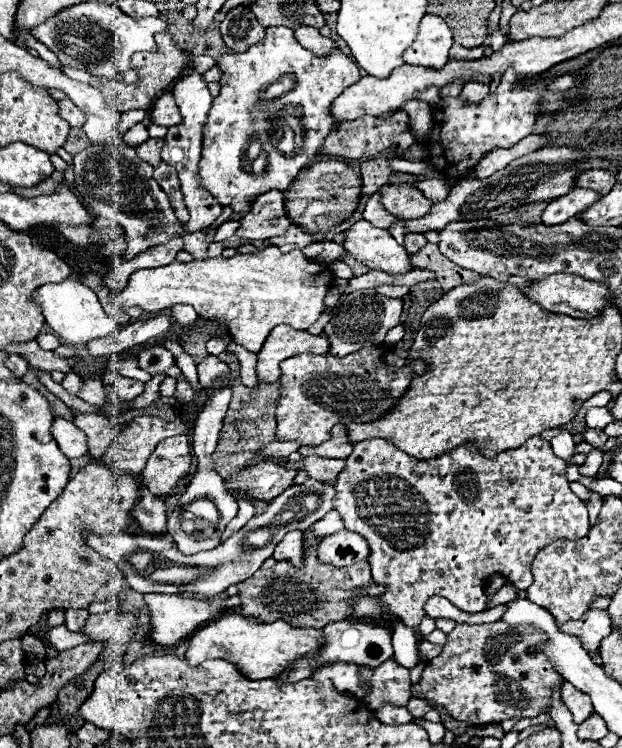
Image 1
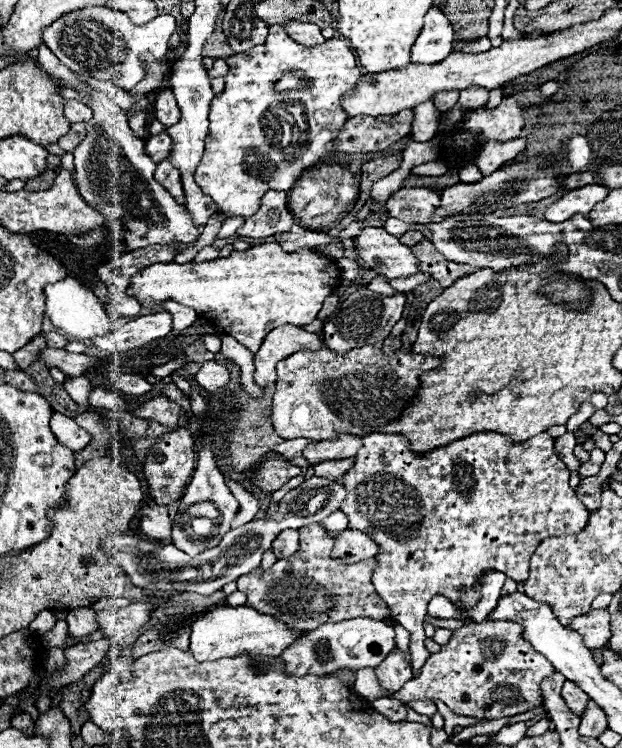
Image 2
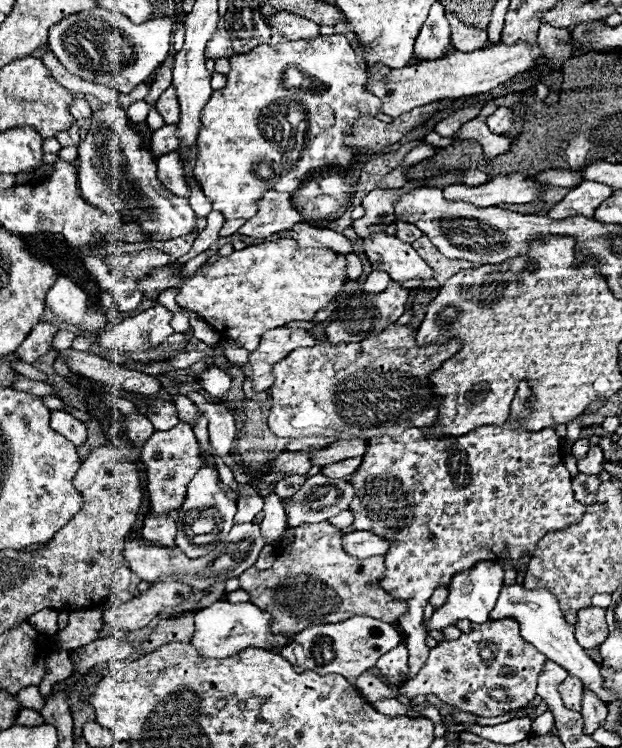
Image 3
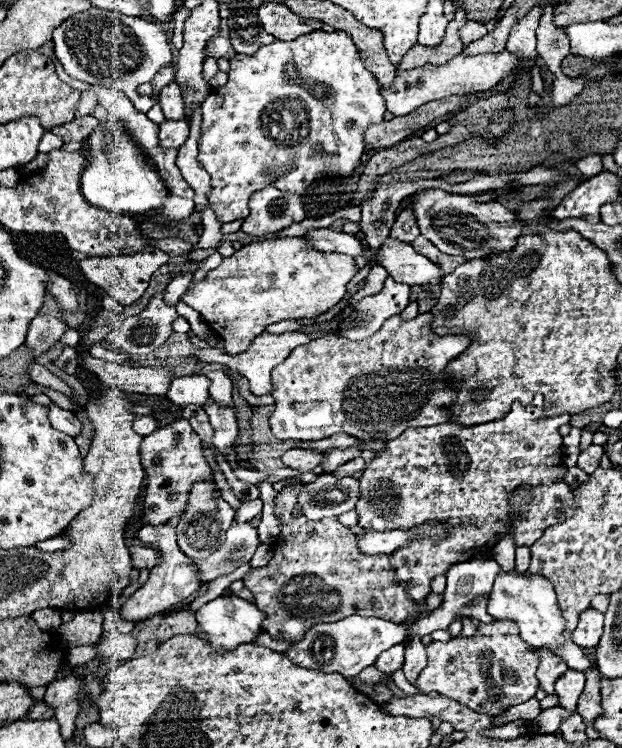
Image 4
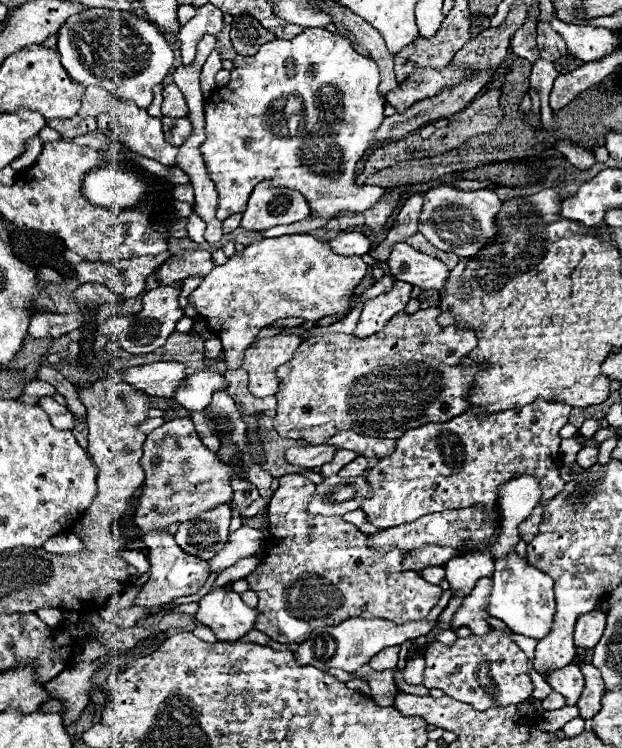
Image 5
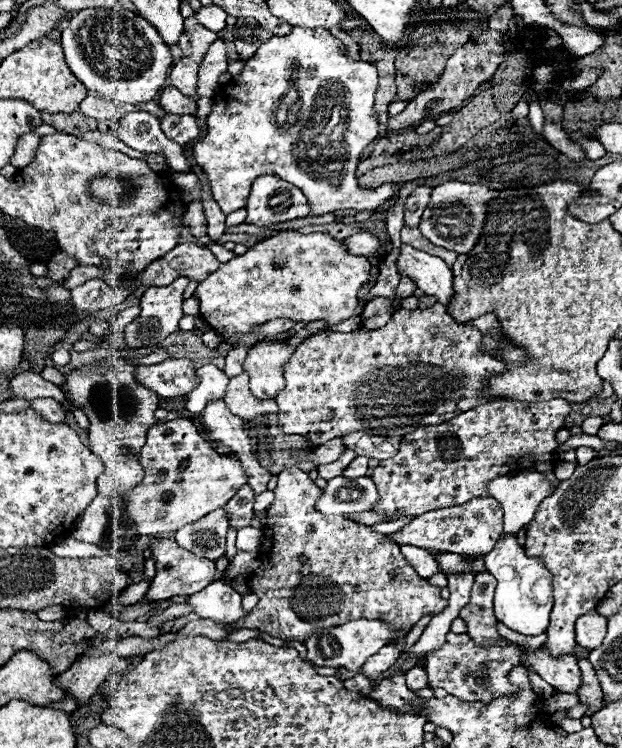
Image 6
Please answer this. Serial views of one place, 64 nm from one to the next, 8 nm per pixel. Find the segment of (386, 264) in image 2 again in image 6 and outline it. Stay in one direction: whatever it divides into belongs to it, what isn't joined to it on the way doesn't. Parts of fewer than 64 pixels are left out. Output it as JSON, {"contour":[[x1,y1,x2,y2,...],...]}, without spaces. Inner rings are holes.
{"contour":[[402,244,396,268,400,276,408,276,428,296,436,296,440,304,448,304,452,298,452,270,442,258]]}

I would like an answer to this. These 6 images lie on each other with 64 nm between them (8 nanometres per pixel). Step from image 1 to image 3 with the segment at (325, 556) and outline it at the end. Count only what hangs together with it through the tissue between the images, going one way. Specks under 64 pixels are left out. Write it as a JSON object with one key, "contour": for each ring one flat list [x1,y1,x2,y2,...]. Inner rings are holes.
{"contour":[[352,530,346,532,342,538,342,548,356,558,368,558,368,556,384,556,388,550,388,540,364,532,364,530]]}

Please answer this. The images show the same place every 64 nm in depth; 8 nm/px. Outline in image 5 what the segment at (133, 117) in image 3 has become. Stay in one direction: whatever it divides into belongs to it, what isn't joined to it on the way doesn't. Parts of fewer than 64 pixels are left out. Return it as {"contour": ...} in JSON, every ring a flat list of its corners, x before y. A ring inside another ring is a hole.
{"contour":[[88,8,68,18,56,36,62,66,72,80,116,92,122,100,130,100,144,110,152,104,150,88,162,84,174,62,170,44,152,22,120,10]]}

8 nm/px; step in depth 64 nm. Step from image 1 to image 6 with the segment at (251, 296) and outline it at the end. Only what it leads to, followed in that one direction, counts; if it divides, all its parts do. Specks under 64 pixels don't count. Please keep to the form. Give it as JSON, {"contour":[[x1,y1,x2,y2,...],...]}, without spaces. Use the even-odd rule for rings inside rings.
{"contour":[[284,230,272,238,254,244,246,250,246,254,234,256,226,264,220,264,216,272,212,272,204,282,200,282,194,294,200,300,204,320,216,332,220,332,222,338,232,338,232,334,248,334,256,326,266,324,274,318,294,318,296,322,326,320,328,326,332,326,348,320,356,312,358,290,368,282,370,268,372,266,366,256,348,254,344,246,328,234,300,234,296,230]]}

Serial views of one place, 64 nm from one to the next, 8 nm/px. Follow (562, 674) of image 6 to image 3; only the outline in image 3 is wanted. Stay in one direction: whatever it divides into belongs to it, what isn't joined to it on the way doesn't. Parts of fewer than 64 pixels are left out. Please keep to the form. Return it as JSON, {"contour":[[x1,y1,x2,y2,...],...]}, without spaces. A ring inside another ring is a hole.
{"contour":[[568,676,568,678,558,686,558,692,560,692,566,708,570,708,570,710,574,710,574,712,580,712,580,700,582,700,584,688,582,688,582,682,580,682,578,678]]}

